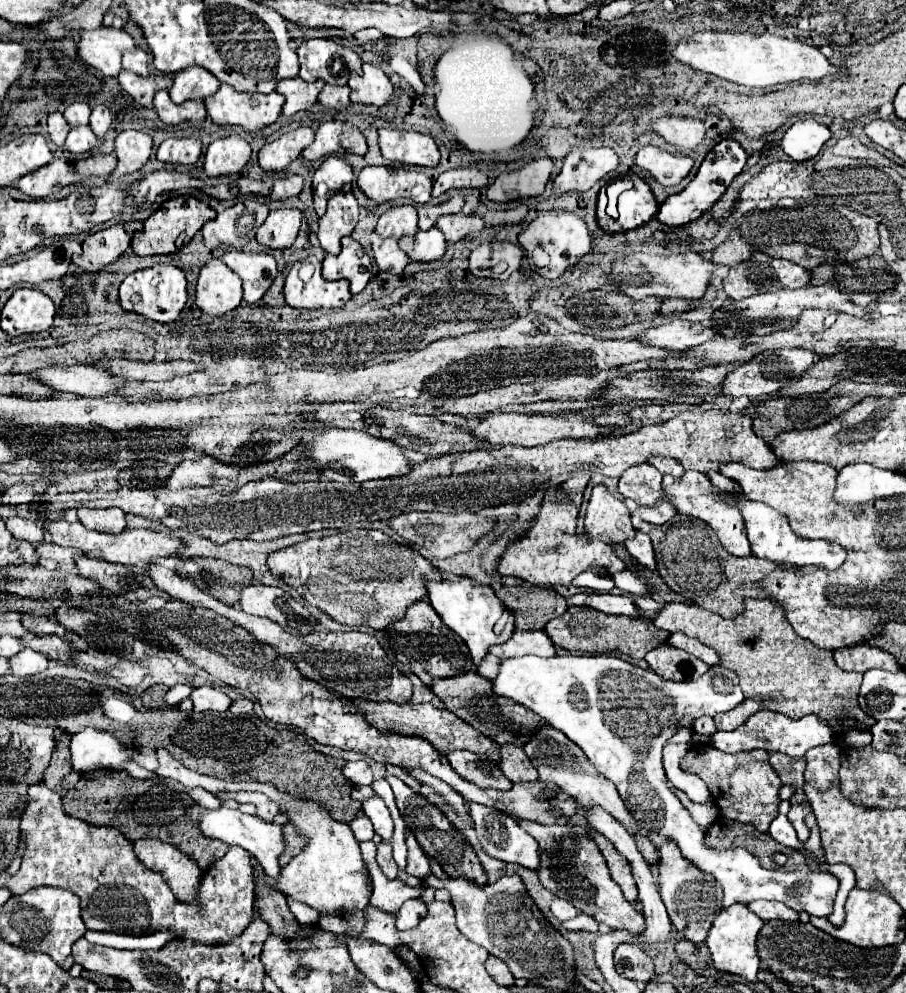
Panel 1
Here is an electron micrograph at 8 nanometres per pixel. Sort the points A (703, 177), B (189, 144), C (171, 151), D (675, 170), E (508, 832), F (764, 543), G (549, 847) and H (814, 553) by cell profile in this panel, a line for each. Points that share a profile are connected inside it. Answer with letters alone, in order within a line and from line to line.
A
B C
D
E
F H
G

